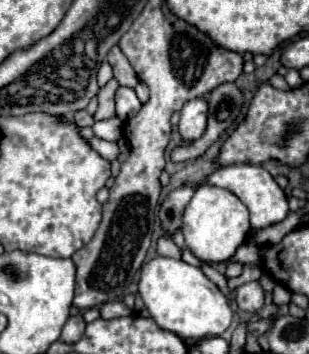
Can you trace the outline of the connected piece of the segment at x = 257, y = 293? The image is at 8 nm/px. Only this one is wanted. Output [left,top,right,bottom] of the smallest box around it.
[234,281,264,313]

